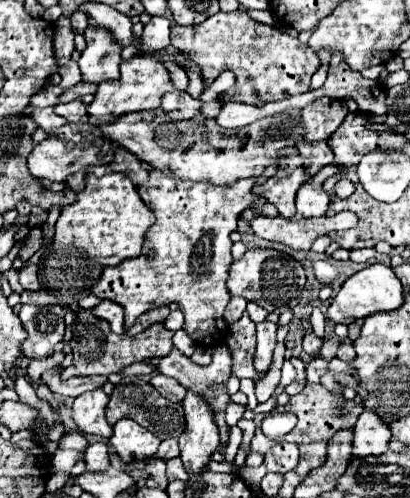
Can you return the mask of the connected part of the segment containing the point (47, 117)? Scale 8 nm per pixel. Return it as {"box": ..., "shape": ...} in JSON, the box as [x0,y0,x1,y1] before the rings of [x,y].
{"box":[33,107,67,135],"shape":[[[53,107],[33,111],[33,121],[35,121],[41,129],[45,129],[49,135],[51,135],[57,127],[61,127],[61,125],[67,123],[63,117],[57,117],[57,113],[53,111]]]}

